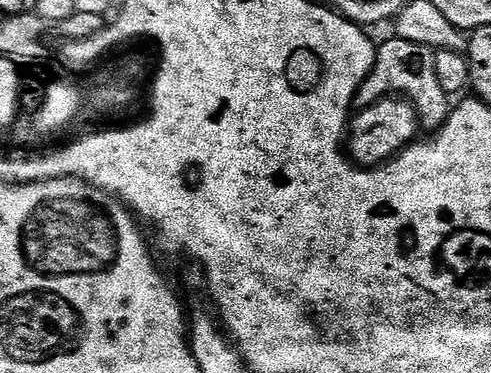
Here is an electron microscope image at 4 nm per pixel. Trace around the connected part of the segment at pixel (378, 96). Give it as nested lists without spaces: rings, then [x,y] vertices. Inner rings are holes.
[[[395,35],[376,50],[376,66],[356,92],[356,105],[367,107],[378,103],[383,97],[403,95],[411,99],[420,115],[420,124],[425,130],[435,131],[448,119],[450,95],[440,85],[436,70],[437,50],[431,45],[412,43]]]

